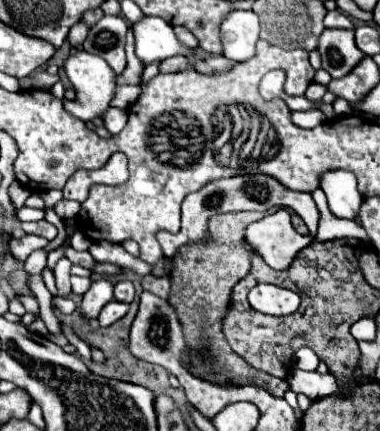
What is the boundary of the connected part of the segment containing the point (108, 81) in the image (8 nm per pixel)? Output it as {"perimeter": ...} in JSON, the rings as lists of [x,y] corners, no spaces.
{"perimeter":[[[74,51],[64,61],[64,71],[66,71],[66,77],[70,79],[74,91],[76,91],[76,101],[66,101],[66,99],[62,101],[64,109],[70,115],[74,115],[82,121],[90,121],[110,107],[110,99],[112,99],[114,87],[116,87],[116,73],[112,73],[110,65],[104,59],[88,53],[88,51]]]}

